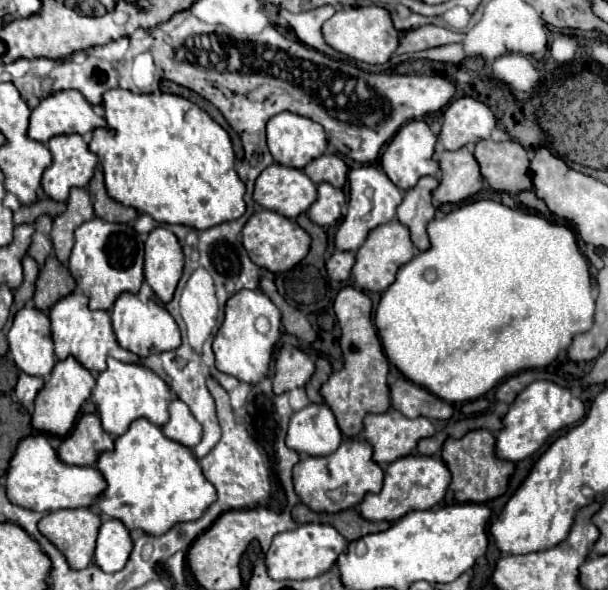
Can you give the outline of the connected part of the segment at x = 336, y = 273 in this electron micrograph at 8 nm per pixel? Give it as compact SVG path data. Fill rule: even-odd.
M335 251L327 261L327 273L335 281L345 281L355 265L355 253L351 251Z

